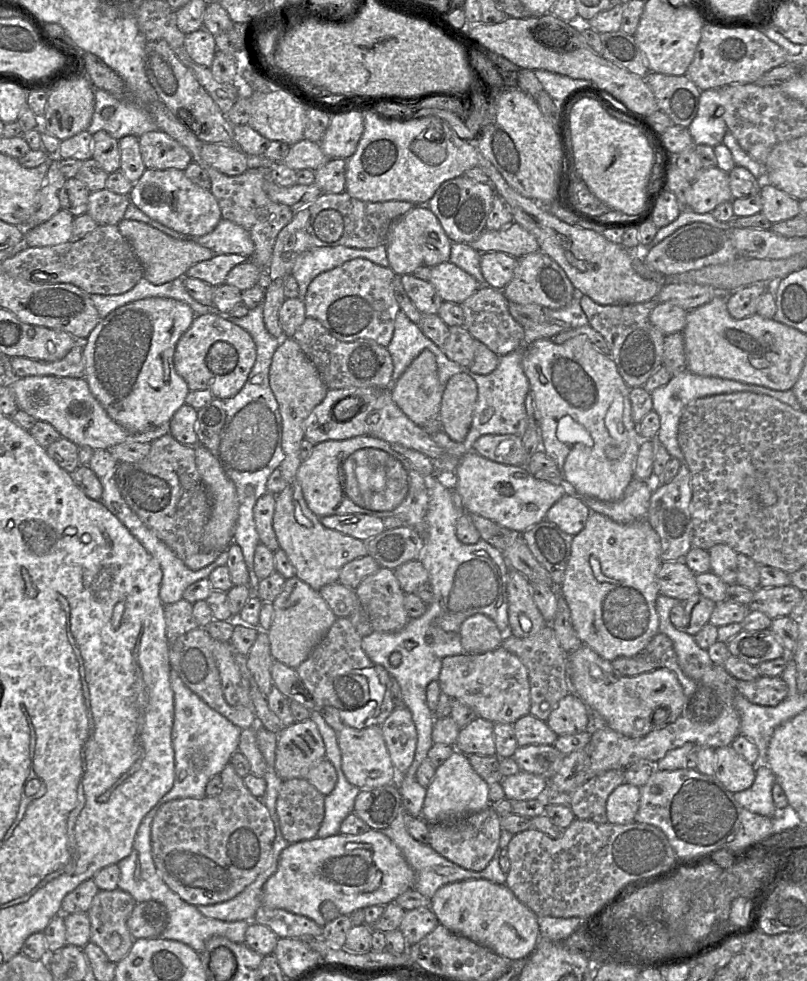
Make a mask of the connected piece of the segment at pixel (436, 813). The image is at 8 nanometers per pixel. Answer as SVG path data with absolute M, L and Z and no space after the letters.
M455 751L435 770L427 786L421 818L427 823L450 822L463 816L480 812L490 804L489 784L477 774L466 754Z

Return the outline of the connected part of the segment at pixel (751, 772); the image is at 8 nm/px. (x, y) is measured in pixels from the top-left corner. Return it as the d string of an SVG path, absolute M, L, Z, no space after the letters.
M731 747L715 750L715 777L730 792L737 793L751 787L756 770Z

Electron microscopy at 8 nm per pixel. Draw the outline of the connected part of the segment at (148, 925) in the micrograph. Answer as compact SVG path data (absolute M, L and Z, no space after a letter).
M154 900L137 902L127 919L127 926L134 939L160 937L167 923L166 907Z

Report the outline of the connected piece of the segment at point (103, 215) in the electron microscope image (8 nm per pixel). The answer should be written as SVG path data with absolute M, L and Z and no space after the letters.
M106 188L91 192L87 213L99 225L118 225L131 203L129 195L116 194Z

